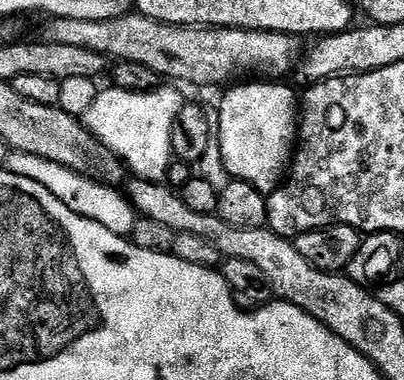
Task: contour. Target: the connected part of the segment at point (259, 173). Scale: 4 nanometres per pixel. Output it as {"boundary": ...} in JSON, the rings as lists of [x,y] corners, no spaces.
{"boundary":[[[238,83],[233,87],[225,90],[226,98],[222,101],[222,106],[218,109],[218,117],[216,113],[216,149],[222,152],[222,161],[226,164],[226,169],[230,172],[229,176],[235,181],[243,181],[244,183],[252,183],[252,187],[256,187],[264,194],[271,194],[279,185],[283,184],[284,178],[287,176],[288,170],[292,164],[292,154],[296,149],[296,134],[300,124],[300,113],[296,108],[296,93],[289,89],[288,86],[282,85],[286,83],[254,83],[258,85],[242,85],[246,83]]]}

